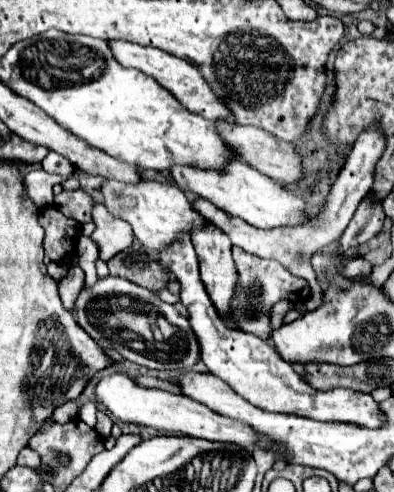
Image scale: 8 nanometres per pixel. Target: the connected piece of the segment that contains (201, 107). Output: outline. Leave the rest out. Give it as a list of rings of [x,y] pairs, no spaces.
[[[108,42],[112,48],[112,54],[116,56],[116,60],[126,66],[126,68],[138,68],[142,70],[146,76],[152,76],[158,84],[162,84],[166,90],[170,90],[172,94],[176,94],[176,100],[180,100],[190,112],[196,112],[212,122],[218,120],[228,120],[230,118],[230,110],[228,106],[212,92],[212,88],[208,86],[208,82],[204,80],[204,76],[200,74],[200,70],[196,66],[192,66],[186,60],[180,60],[168,52],[162,52],[158,48],[152,46],[140,46],[140,44],[132,44],[132,42]]]

